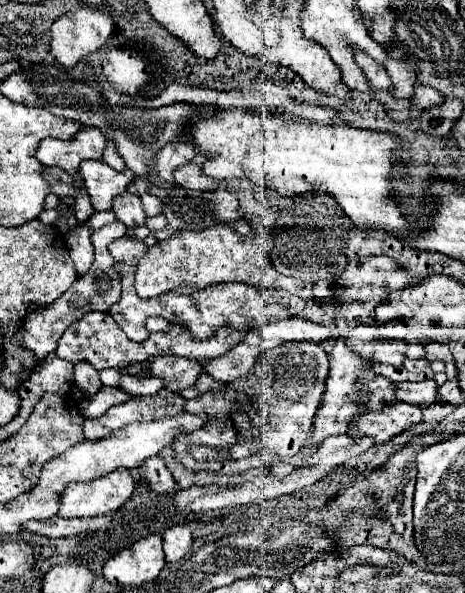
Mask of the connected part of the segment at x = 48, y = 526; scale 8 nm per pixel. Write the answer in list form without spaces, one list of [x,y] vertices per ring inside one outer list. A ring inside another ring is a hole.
[[[58,515],[46,519],[44,523],[40,521],[30,521],[24,525],[24,529],[34,531],[38,535],[46,537],[74,537],[86,531],[96,531],[96,529],[108,529],[110,521],[108,517],[86,517],[86,519],[62,519]]]

